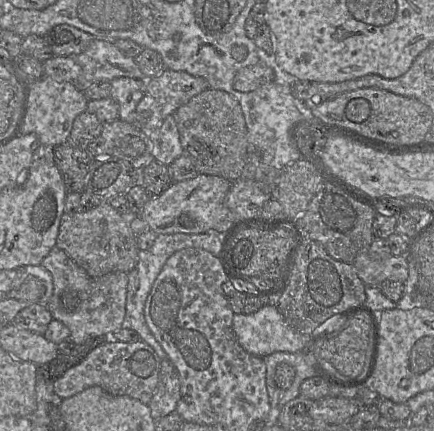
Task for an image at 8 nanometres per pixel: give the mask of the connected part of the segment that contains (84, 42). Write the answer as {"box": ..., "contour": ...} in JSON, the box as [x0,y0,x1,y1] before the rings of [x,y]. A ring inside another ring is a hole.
{"box":[43,24,96,57],"contour":[[[67,24],[54,27],[43,37],[51,47],[53,57],[76,57],[96,39],[95,36]]]}

